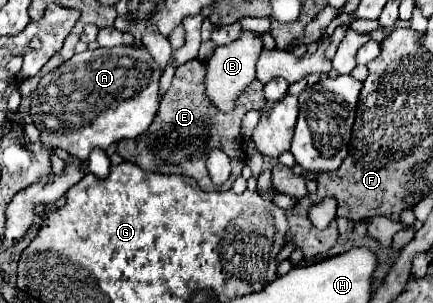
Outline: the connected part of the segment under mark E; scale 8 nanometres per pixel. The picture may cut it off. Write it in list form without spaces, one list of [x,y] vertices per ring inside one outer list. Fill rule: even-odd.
[[[189,60],[187,64],[179,66],[173,78],[173,86],[169,92],[161,98],[161,112],[155,114],[151,126],[137,138],[125,138],[117,142],[117,154],[141,166],[143,170],[149,172],[161,172],[161,174],[185,174],[193,176],[201,190],[205,192],[225,192],[231,188],[233,180],[241,174],[245,166],[245,152],[241,146],[241,118],[249,110],[261,110],[267,102],[263,98],[263,84],[253,80],[245,94],[241,94],[241,102],[237,104],[237,110],[231,114],[221,114],[207,98],[205,98],[205,88],[203,88],[203,74],[205,74],[205,64],[199,60]],[[213,148],[223,148],[225,154],[233,160],[233,174],[223,186],[215,186],[209,178],[209,172],[205,168],[207,152]]]

